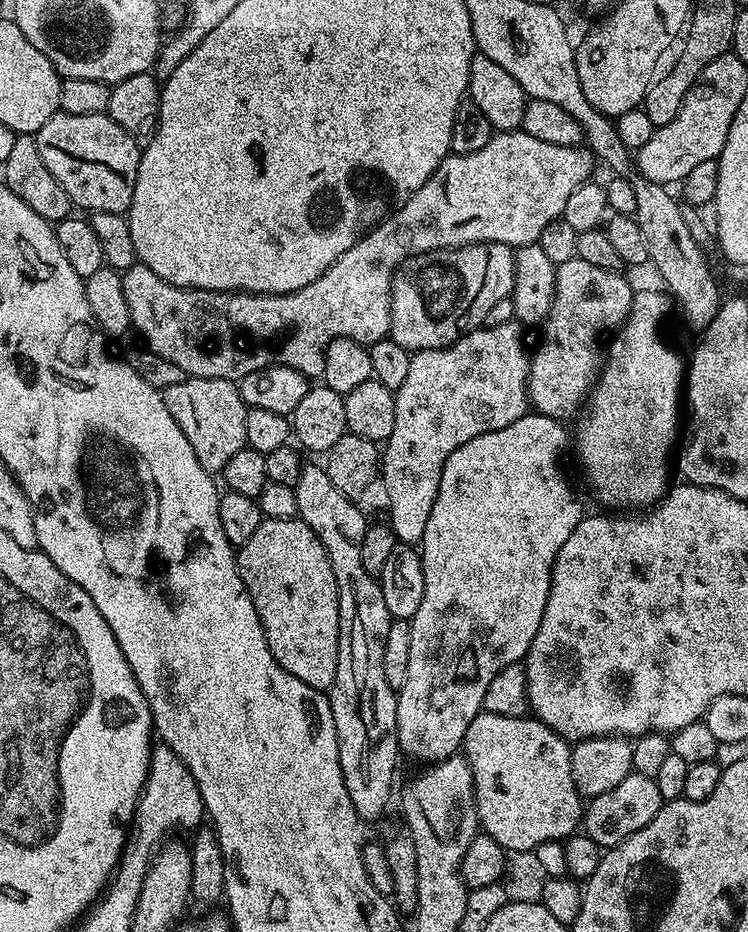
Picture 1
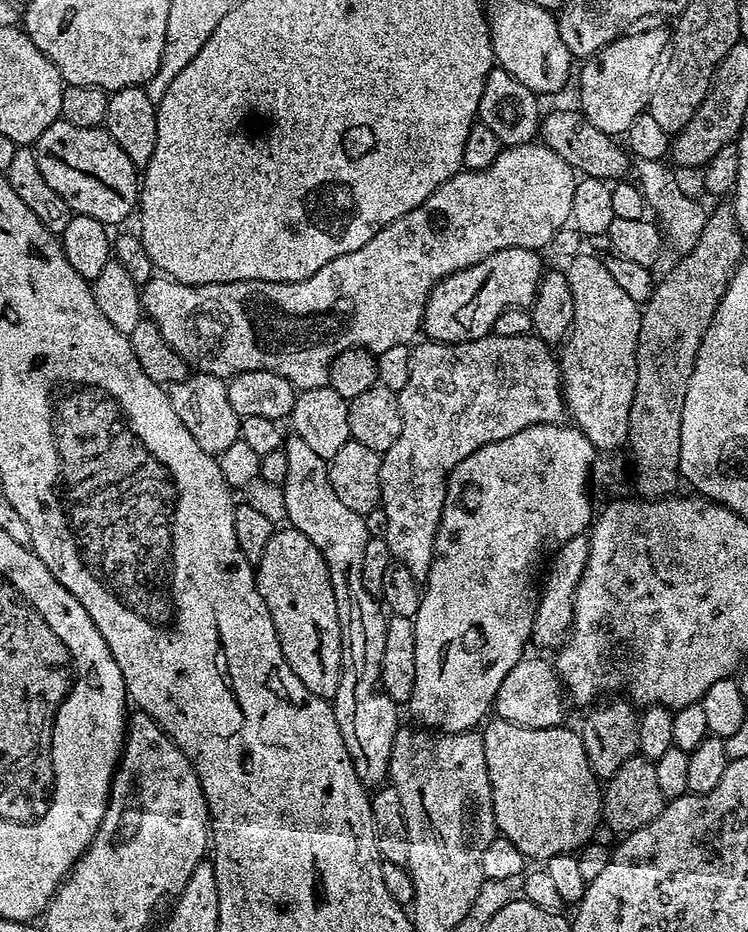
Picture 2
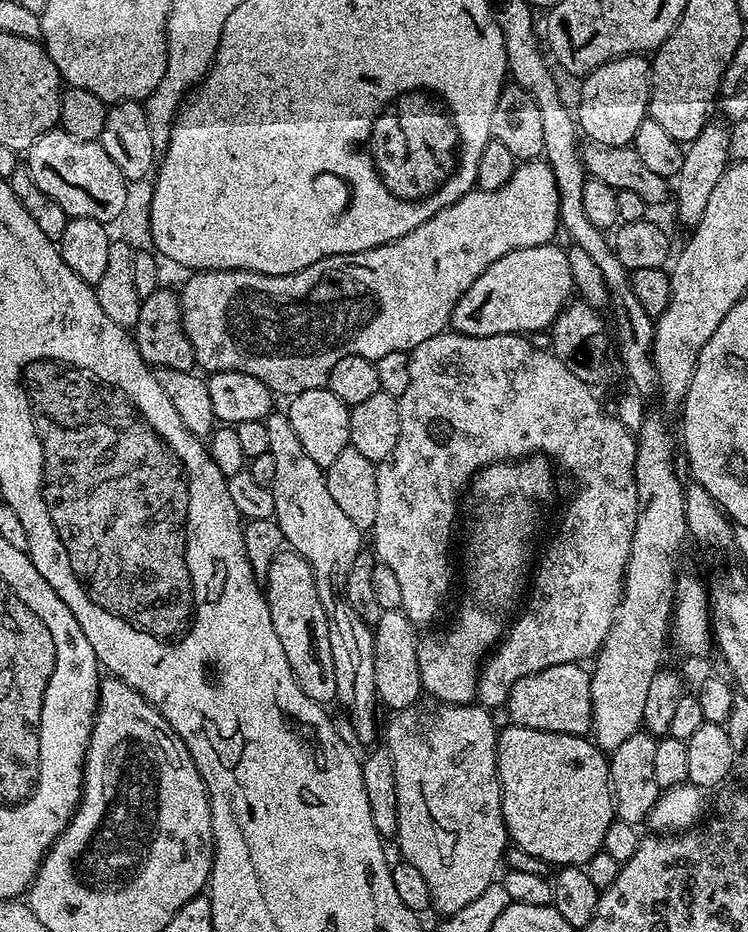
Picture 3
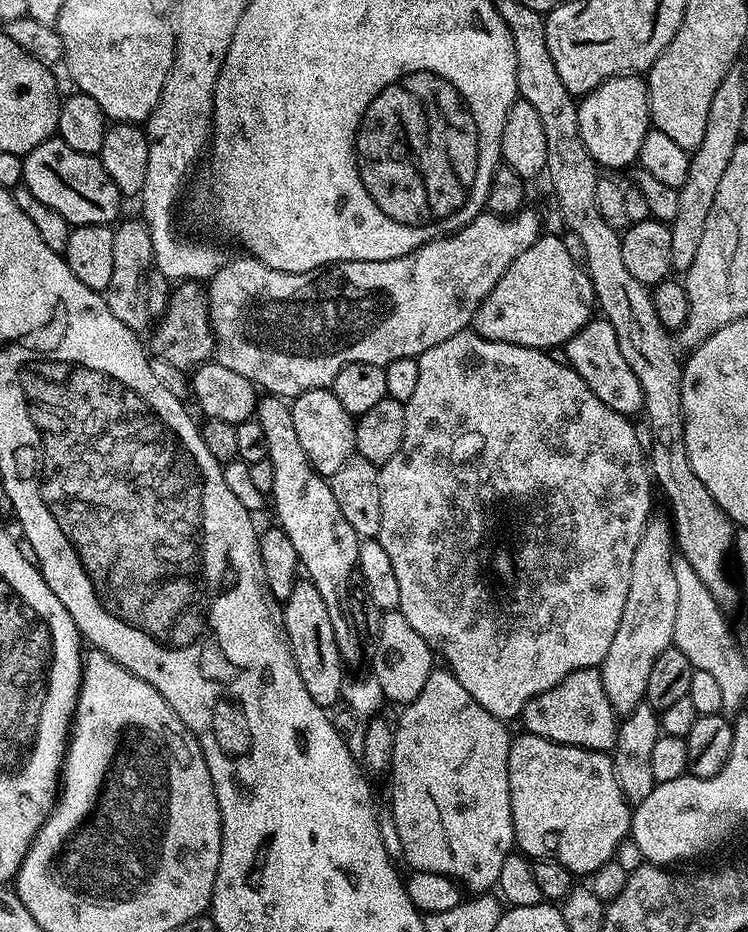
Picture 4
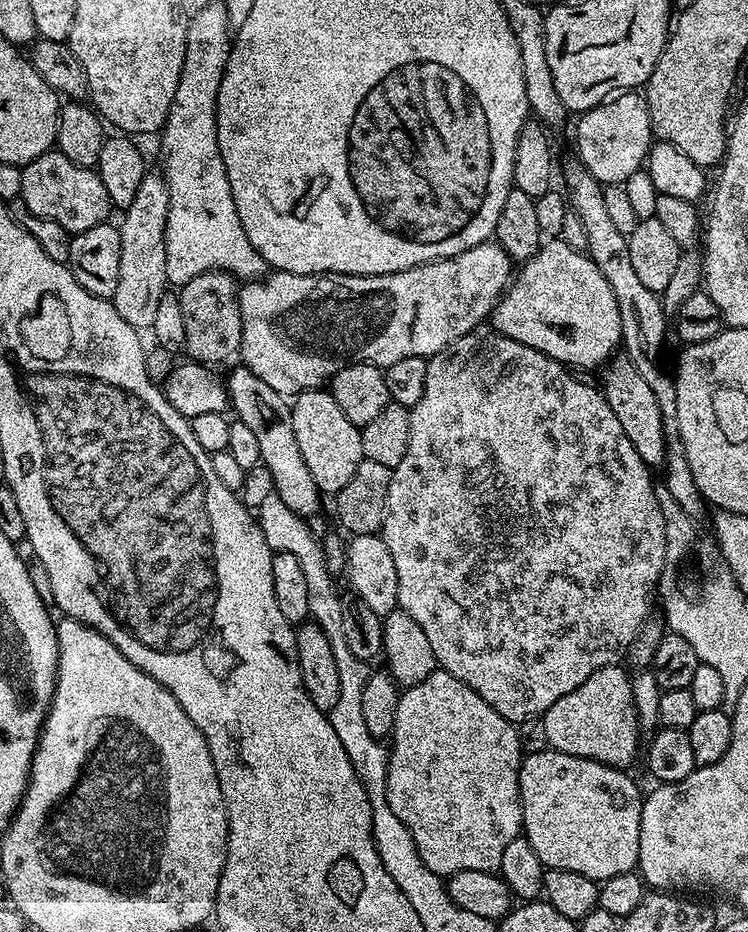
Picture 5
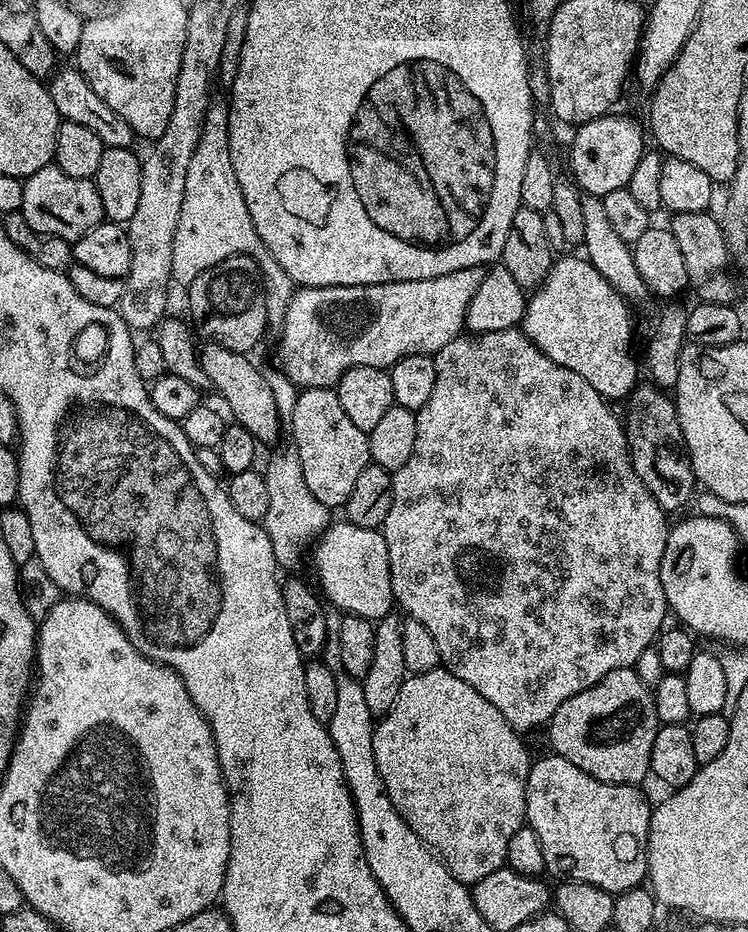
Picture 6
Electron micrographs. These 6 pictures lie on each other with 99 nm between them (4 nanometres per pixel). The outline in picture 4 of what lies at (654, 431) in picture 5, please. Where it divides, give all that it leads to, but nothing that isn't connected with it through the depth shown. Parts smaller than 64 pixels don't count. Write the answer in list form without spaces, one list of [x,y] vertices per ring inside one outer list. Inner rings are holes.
[[[594,318],[585,328],[576,332],[574,338],[563,345],[562,352],[565,352],[566,363],[598,394],[601,402],[606,402],[610,410],[629,418],[636,418],[644,411],[644,398],[642,386],[638,384],[638,378],[626,358],[622,355],[622,346],[618,346],[618,334],[614,334],[614,326],[606,319]]]

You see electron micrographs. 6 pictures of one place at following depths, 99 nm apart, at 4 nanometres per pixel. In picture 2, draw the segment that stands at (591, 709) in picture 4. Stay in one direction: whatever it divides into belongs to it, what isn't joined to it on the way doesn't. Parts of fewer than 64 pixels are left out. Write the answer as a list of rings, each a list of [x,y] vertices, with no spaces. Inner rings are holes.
[[[525,654],[502,678],[502,686],[496,691],[494,712],[501,720],[509,720],[531,728],[558,728],[565,723],[564,704],[566,693],[551,659]]]

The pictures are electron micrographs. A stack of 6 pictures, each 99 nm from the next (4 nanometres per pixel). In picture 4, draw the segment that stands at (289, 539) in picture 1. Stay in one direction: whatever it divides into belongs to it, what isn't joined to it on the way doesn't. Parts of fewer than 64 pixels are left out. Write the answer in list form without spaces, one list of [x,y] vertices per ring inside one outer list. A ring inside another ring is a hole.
[[[307,578],[297,579],[290,598],[283,601],[284,629],[288,635],[288,645],[292,651],[294,662],[298,666],[298,674],[302,678],[302,686],[310,693],[310,698],[318,702],[325,710],[332,710],[336,703],[341,703],[342,693],[346,688],[344,680],[345,661],[338,650],[338,642],[334,638],[334,626],[330,622],[330,610],[326,610],[326,602],[322,602],[322,594]]]

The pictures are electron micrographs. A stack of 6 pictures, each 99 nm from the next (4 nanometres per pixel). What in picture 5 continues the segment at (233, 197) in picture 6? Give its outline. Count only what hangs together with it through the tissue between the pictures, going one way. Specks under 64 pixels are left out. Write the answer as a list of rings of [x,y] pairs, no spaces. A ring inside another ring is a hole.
[[[223,3],[204,4],[196,13],[191,13],[188,21],[188,33],[186,34],[186,58],[182,62],[182,74],[178,78],[178,90],[174,90],[174,102],[170,106],[170,114],[166,118],[164,127],[158,136],[158,139],[160,139],[160,152],[164,155],[162,175],[164,181],[168,184],[168,213],[166,214],[164,237],[166,238],[166,278],[168,279],[169,285],[172,286],[182,286],[186,282],[190,282],[190,278],[194,278],[203,272],[214,272],[223,269],[225,267],[224,256],[232,256],[233,266],[231,265],[231,267],[234,269],[237,277],[260,278],[269,271],[268,263],[264,261],[262,254],[258,254],[258,250],[254,250],[254,246],[250,246],[250,238],[246,238],[246,230],[242,230],[242,218],[238,218],[238,210],[234,206],[234,198],[232,197],[230,178],[226,174],[226,166],[222,162],[222,150],[218,146],[216,95],[218,94],[218,86],[222,86],[222,74],[226,70],[228,52],[232,49],[233,39],[234,36],[228,27],[228,19],[226,18],[226,10],[224,9]]]

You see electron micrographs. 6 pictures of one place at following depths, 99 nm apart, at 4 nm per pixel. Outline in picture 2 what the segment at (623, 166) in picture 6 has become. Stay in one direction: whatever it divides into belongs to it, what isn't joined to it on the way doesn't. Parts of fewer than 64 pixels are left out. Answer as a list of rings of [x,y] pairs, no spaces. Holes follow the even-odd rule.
[[[667,31],[635,32],[619,36],[602,50],[587,57],[581,63],[584,65],[581,68],[579,65],[578,68],[578,76],[580,72],[578,110],[593,126],[598,126],[602,134],[613,138],[623,137],[628,131],[630,122],[634,122],[634,118],[638,118],[638,114],[647,109],[648,95],[652,92],[654,77],[670,44]]]

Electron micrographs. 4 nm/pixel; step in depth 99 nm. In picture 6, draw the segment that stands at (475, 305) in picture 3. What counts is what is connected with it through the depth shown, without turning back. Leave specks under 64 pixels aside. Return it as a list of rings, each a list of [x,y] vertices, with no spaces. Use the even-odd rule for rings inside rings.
[[[583,255],[564,256],[553,263],[544,283],[527,297],[522,331],[528,341],[546,358],[558,362],[558,366],[566,366],[566,370],[574,370],[578,378],[586,378],[594,390],[609,402],[623,401],[631,396],[632,389],[638,383],[638,360],[632,357],[632,316],[628,313],[629,301],[598,274],[598,270]]]

